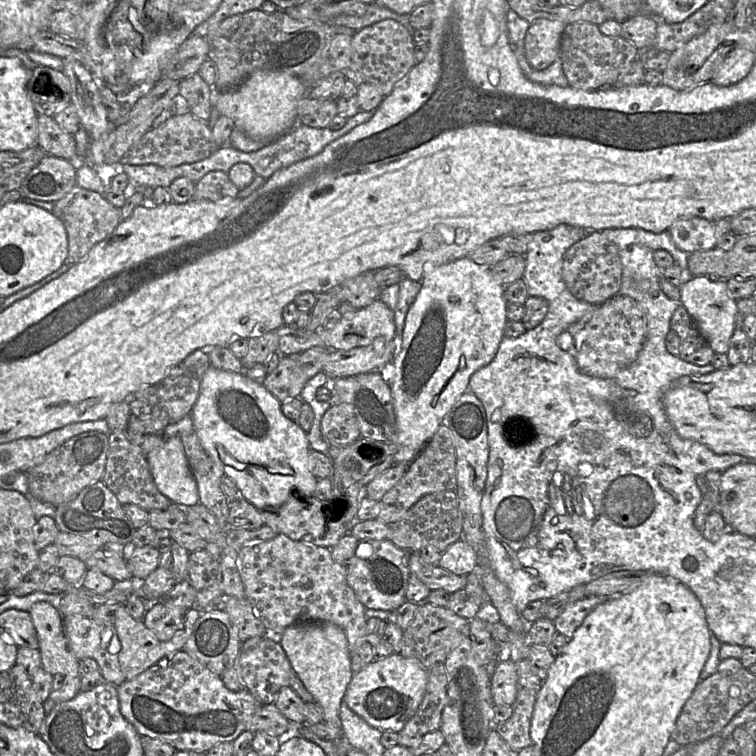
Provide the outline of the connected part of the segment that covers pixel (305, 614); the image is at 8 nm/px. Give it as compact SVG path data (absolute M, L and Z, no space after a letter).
M279 533L272 539L244 545L237 556L245 598L261 619L268 635L281 635L288 626L298 622L331 622L344 630L350 653L369 638L365 616L366 607L347 583L346 566L333 560L330 548L296 541Z

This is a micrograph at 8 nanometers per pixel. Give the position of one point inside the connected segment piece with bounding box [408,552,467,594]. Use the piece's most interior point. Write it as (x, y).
(434, 577)

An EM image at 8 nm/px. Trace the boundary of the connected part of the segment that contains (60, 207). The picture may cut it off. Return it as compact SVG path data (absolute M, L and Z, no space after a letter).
M78 185L61 199L54 202L52 212L63 223L68 236L67 263L76 264L100 241L107 238L121 222L120 208L112 205L104 194L97 193Z

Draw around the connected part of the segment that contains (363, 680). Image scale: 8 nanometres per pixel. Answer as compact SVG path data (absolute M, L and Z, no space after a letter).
M393 653L374 659L361 671L352 675L344 700L347 706L370 726L380 731L398 733L416 713L426 691L427 668L414 659Z

